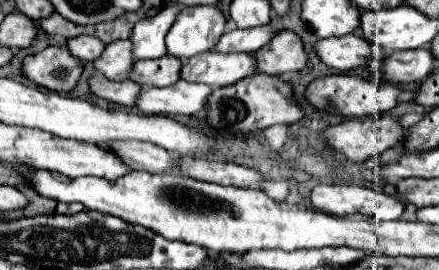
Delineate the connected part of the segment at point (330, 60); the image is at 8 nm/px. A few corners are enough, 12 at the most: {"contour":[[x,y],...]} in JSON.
{"contour":[[355,34],[315,44],[321,62],[335,70],[369,66],[371,42]]}

